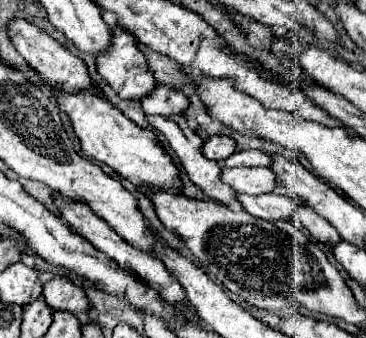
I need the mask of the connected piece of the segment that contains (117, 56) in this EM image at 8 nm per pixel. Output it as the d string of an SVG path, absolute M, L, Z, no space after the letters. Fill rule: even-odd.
M119 26L111 28L111 44L105 52L95 56L95 66L97 72L103 76L103 80L107 80L123 100L141 100L147 92L155 88L155 78L149 72L147 58L137 48L137 40L133 38L133 34L127 32L125 28Z

